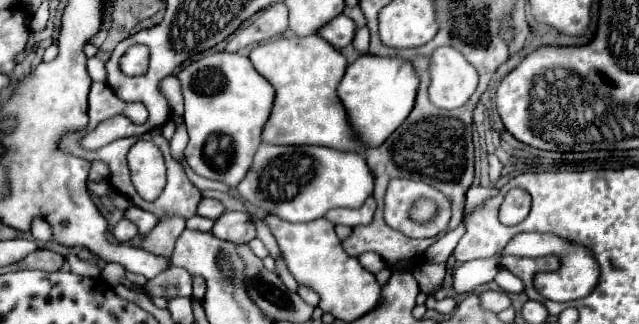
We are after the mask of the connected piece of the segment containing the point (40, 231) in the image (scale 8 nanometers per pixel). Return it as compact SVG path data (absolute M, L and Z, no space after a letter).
M40 217L32 219L32 229L30 229L30 233L32 233L32 237L34 237L36 241L40 241L40 243L48 243L48 241L52 239L52 229L50 229L50 225L44 223L44 219L40 219Z

